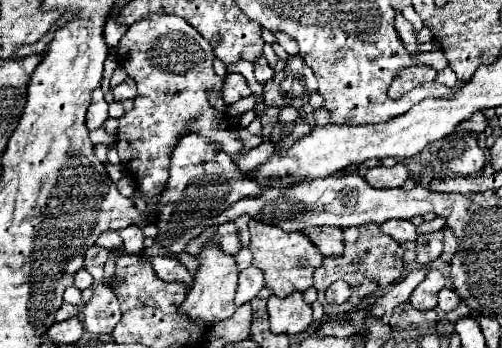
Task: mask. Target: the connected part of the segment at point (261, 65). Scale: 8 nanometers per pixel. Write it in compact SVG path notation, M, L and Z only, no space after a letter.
M259 57L259 59L255 61L255 79L257 79L259 83L267 83L269 79L273 79L273 75L275 75L275 71L269 67L267 59L265 59L265 57Z

